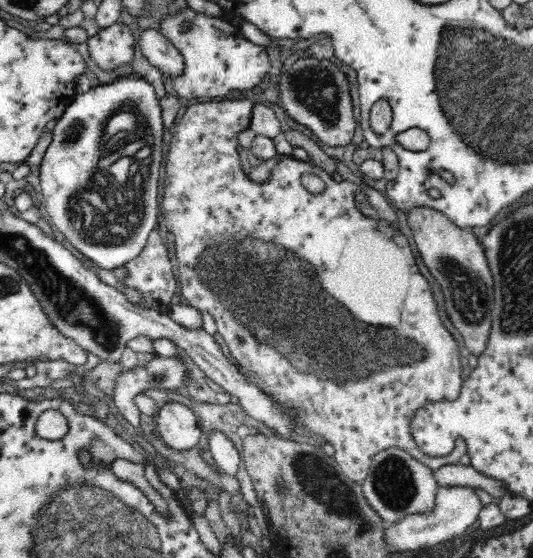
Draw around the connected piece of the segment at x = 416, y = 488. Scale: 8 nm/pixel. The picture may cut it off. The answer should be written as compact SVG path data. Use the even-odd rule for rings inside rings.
M398 447L380 451L374 458L370 473L361 485L370 506L382 516L382 519L387 523L398 523L408 515L426 514L432 511L440 485L430 467L426 467L410 453Z

